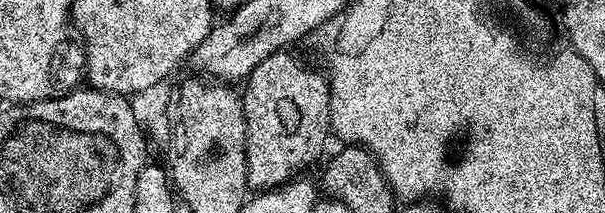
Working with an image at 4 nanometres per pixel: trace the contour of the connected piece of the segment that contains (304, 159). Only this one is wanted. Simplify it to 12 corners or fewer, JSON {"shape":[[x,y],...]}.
{"shape":[[290,50],[244,81],[246,182],[278,188],[331,139],[330,82]]}

